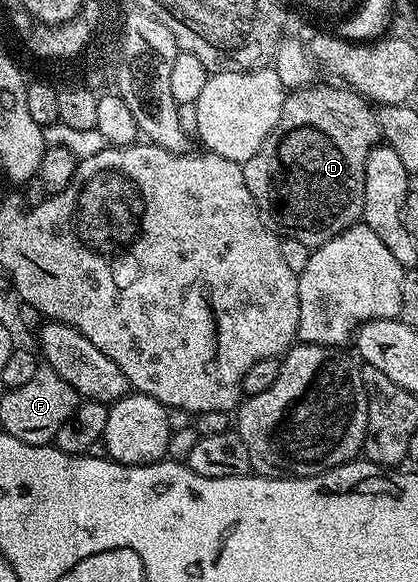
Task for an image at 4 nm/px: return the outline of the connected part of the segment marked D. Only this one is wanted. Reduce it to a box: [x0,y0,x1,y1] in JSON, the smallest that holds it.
[241,85,380,248]

